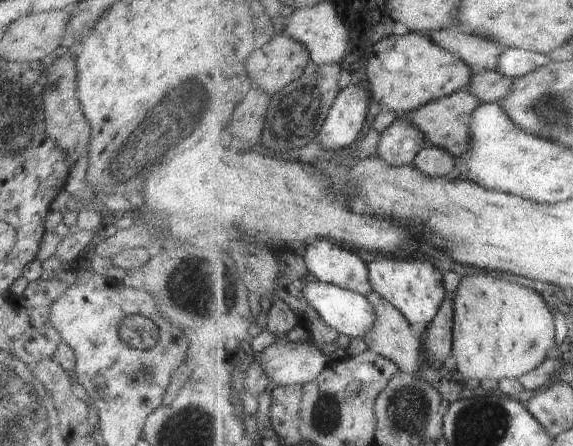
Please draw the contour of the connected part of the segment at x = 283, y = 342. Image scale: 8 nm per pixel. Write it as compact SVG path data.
M285 338L273 343L261 354L249 356L242 366L246 365L250 359L256 359L259 355L261 356L261 362L263 362L265 368L267 368L269 378L271 378L273 382L276 382L278 386L315 382L315 380L325 372L325 368L329 368L329 364L332 363L329 355L321 351L321 348L319 348L314 341L299 344L299 342L293 342L289 338Z

